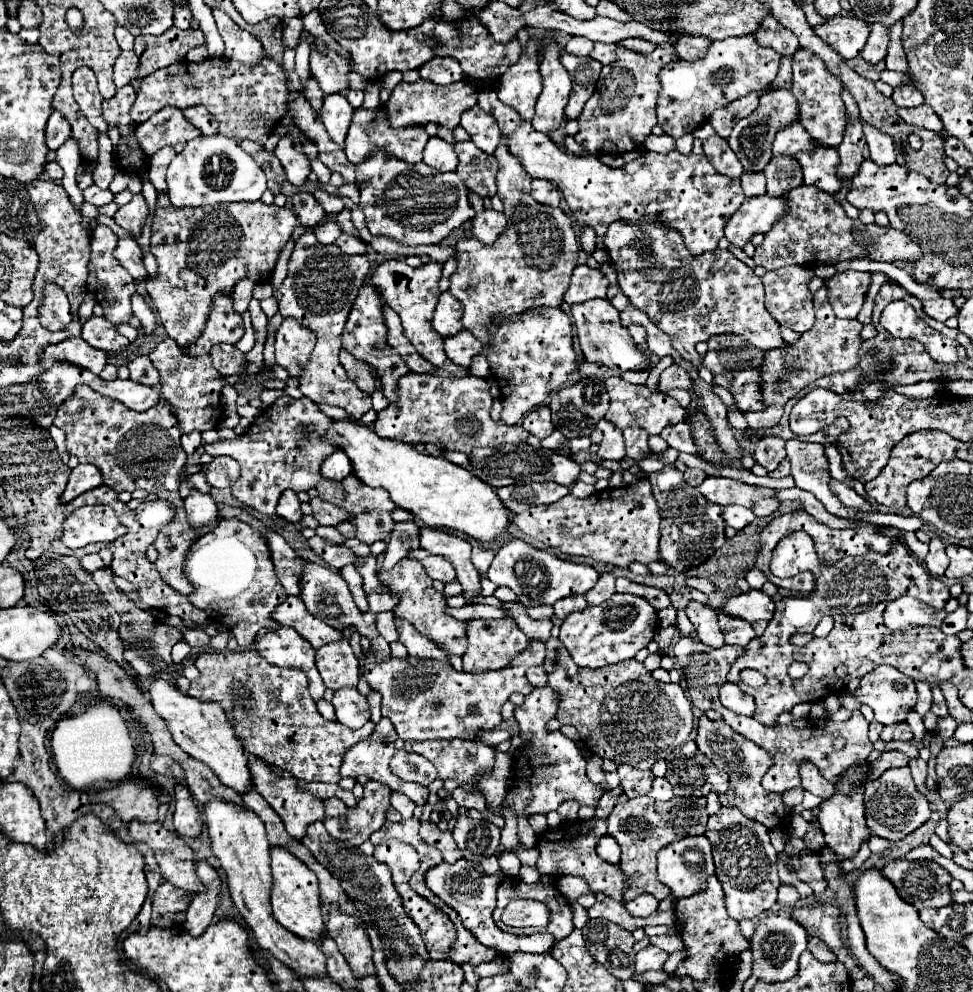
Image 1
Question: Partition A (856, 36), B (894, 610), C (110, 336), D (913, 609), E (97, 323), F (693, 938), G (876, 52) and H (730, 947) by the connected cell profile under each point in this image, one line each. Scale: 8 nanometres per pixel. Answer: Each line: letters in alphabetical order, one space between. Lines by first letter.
A
B D
C E
F H
G

